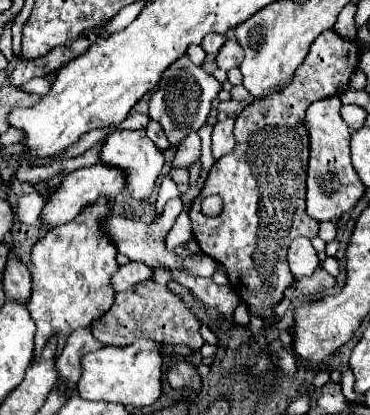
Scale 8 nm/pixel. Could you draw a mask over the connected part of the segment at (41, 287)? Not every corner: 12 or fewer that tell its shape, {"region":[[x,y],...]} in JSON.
{"region":[[109,199],[41,233],[35,357],[113,305]]}

